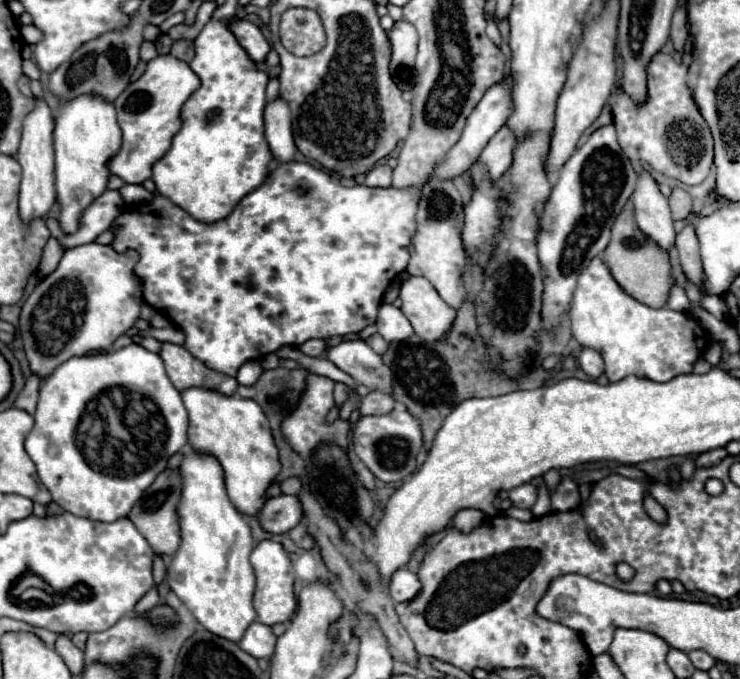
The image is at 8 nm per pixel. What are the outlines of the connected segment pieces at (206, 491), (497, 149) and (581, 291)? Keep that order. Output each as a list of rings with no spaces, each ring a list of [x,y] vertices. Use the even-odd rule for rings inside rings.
[[[187,449],[179,465],[179,475],[183,479],[181,499],[177,503],[177,515],[179,515],[179,525],[181,525],[181,545],[167,571],[167,583],[171,591],[177,593],[183,605],[193,613],[193,617],[207,631],[213,631],[213,635],[221,635],[223,639],[229,639],[229,641],[239,641],[241,635],[245,633],[245,627],[249,627],[249,623],[257,619],[257,613],[253,609],[255,575],[253,575],[253,567],[249,565],[249,555],[257,542],[253,539],[249,526],[250,516],[239,513],[229,501],[227,491],[225,491],[223,467],[219,465],[215,457]]]
[[[501,127],[497,131],[497,135],[481,151],[479,163],[483,163],[487,167],[491,181],[499,181],[501,175],[509,169],[509,165],[513,161],[511,151],[515,149],[515,143],[517,143],[515,135],[507,127]]]
[[[601,255],[579,275],[569,317],[573,337],[583,347],[591,347],[603,355],[609,381],[635,375],[663,383],[677,375],[691,373],[693,363],[703,355],[703,347],[709,343],[707,331],[701,331],[691,315],[685,317],[685,313],[669,311],[669,307],[653,309],[627,295],[613,279]]]

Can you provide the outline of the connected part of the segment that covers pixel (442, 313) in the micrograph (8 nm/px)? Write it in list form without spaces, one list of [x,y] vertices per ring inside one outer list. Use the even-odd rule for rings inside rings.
[[[409,277],[401,285],[399,297],[403,301],[401,311],[411,321],[415,333],[427,343],[437,343],[437,339],[443,339],[449,327],[453,327],[457,311],[439,297],[427,279]]]

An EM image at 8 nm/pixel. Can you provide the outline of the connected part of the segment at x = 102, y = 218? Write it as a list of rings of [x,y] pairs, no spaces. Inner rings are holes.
[[[107,189],[101,197],[97,197],[81,215],[81,227],[77,233],[66,235],[58,226],[58,222],[51,218],[46,218],[46,225],[51,232],[51,236],[56,238],[65,249],[77,247],[77,245],[85,245],[95,241],[103,231],[107,231],[113,221],[117,219],[117,215],[121,215],[123,209],[119,209],[123,205],[123,197],[119,191]]]

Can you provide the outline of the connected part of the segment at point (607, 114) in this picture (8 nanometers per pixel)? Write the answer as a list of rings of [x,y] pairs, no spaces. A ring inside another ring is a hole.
[[[605,105],[605,109],[603,109],[603,113],[597,117],[597,121],[585,131],[587,135],[591,135],[595,129],[599,129],[599,127],[603,127],[603,125],[609,125],[613,121],[613,115],[611,115],[611,107],[609,105]]]

